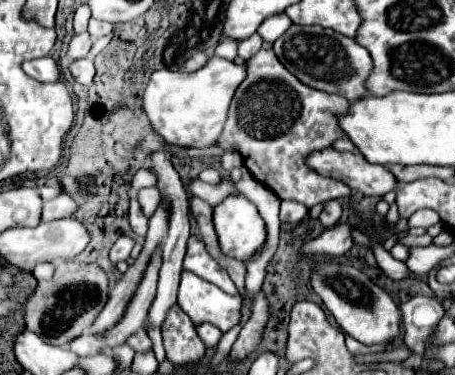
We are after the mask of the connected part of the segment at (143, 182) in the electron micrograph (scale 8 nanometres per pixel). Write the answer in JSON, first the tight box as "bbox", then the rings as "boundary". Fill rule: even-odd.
{"bbox":[130,169,156,195],"boundary":[[[140,169],[134,177],[132,177],[132,181],[130,181],[130,193],[132,195],[136,195],[140,189],[144,189],[144,187],[152,187],[156,181],[154,181],[156,177],[148,171],[148,169]]]}

